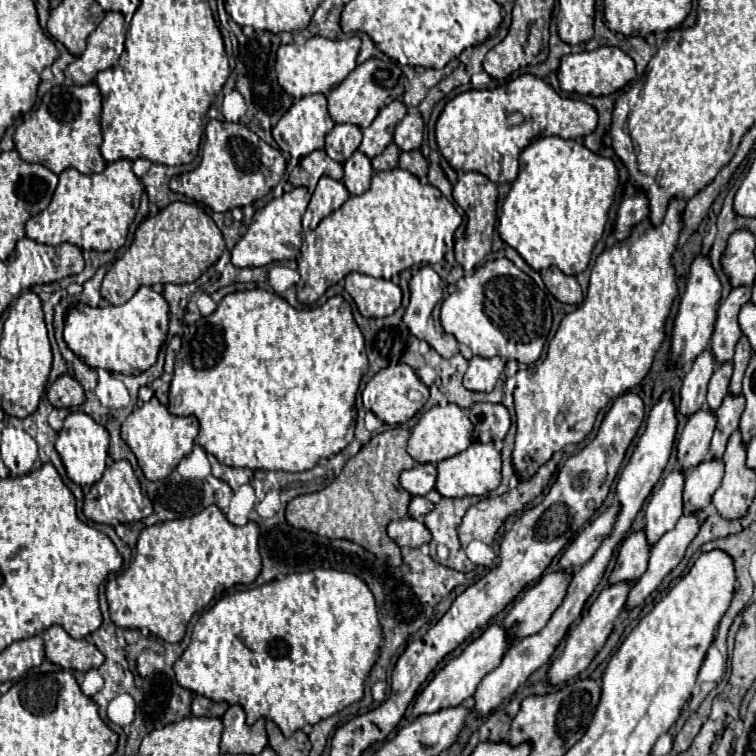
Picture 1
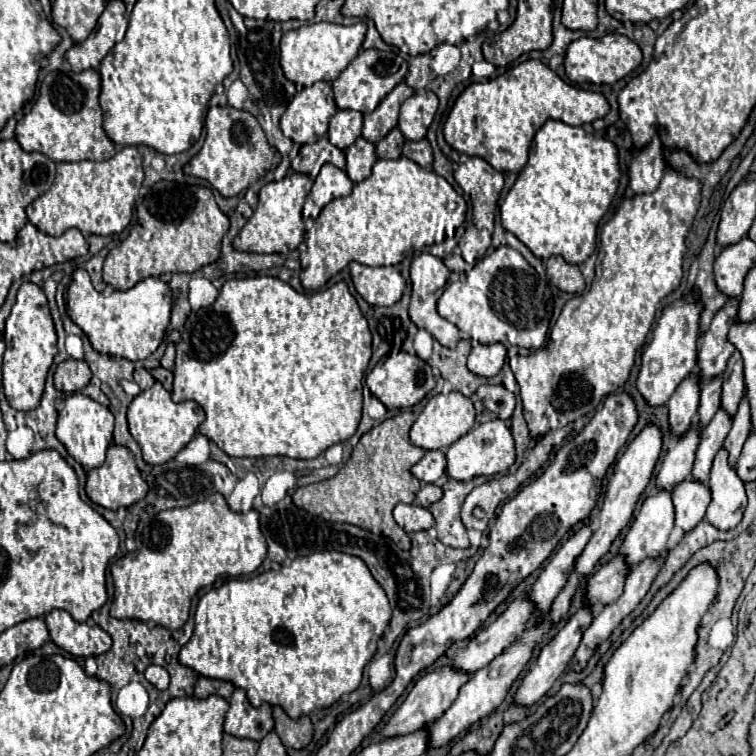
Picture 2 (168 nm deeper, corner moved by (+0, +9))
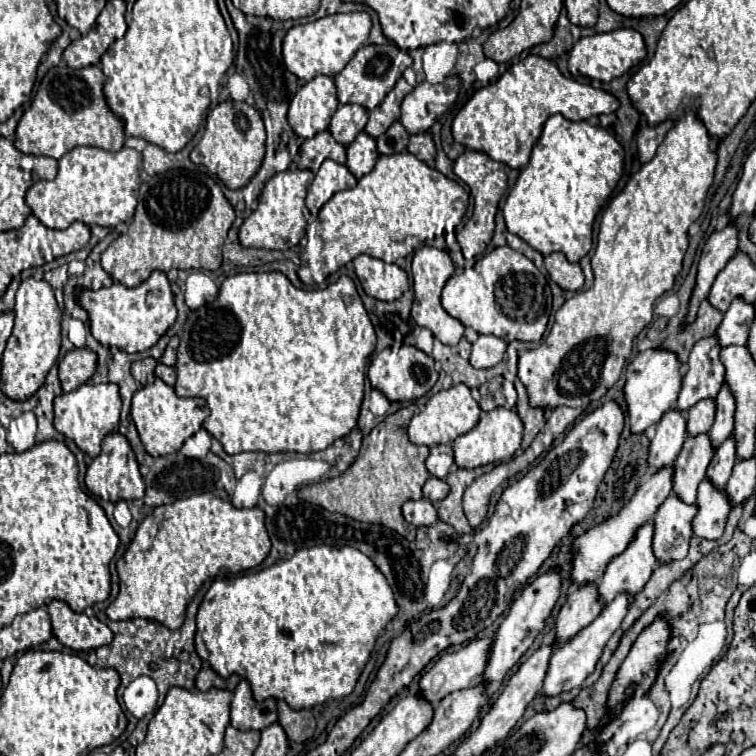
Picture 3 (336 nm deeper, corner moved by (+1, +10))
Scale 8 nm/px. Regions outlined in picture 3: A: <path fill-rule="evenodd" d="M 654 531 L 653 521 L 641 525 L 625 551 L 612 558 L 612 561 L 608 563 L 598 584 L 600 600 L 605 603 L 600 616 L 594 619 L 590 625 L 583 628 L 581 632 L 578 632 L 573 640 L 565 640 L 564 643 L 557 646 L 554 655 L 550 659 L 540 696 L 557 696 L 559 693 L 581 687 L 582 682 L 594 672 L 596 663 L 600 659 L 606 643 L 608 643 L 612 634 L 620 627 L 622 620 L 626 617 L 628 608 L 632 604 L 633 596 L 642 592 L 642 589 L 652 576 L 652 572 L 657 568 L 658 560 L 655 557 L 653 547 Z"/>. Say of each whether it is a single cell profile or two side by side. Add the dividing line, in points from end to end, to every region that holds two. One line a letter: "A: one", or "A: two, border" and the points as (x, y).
A: two, border (633, 595), (629, 592), (621, 591), (605, 604)

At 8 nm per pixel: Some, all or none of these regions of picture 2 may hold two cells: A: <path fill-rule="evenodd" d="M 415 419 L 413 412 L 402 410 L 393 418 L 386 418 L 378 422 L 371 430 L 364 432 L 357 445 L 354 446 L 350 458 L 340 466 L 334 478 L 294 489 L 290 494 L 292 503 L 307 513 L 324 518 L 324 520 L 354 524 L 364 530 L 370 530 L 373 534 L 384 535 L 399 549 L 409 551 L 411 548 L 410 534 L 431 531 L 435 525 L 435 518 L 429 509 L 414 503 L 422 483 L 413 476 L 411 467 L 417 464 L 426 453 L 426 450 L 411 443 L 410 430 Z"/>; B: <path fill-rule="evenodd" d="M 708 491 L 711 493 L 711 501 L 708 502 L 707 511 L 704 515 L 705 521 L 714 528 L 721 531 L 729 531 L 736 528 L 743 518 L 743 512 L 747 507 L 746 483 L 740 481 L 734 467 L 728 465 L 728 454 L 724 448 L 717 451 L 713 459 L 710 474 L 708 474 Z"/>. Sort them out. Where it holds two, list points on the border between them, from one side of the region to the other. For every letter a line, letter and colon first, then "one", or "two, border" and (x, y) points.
A: two, border (413, 503), (399, 503), (391, 513), (394, 520), (409, 535)
B: one

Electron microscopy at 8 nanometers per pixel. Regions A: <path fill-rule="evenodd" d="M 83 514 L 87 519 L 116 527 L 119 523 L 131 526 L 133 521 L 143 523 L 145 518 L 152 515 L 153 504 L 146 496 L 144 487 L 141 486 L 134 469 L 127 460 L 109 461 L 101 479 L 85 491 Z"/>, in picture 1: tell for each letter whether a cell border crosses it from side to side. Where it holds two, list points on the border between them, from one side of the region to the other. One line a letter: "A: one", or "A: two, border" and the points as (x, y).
A: one

